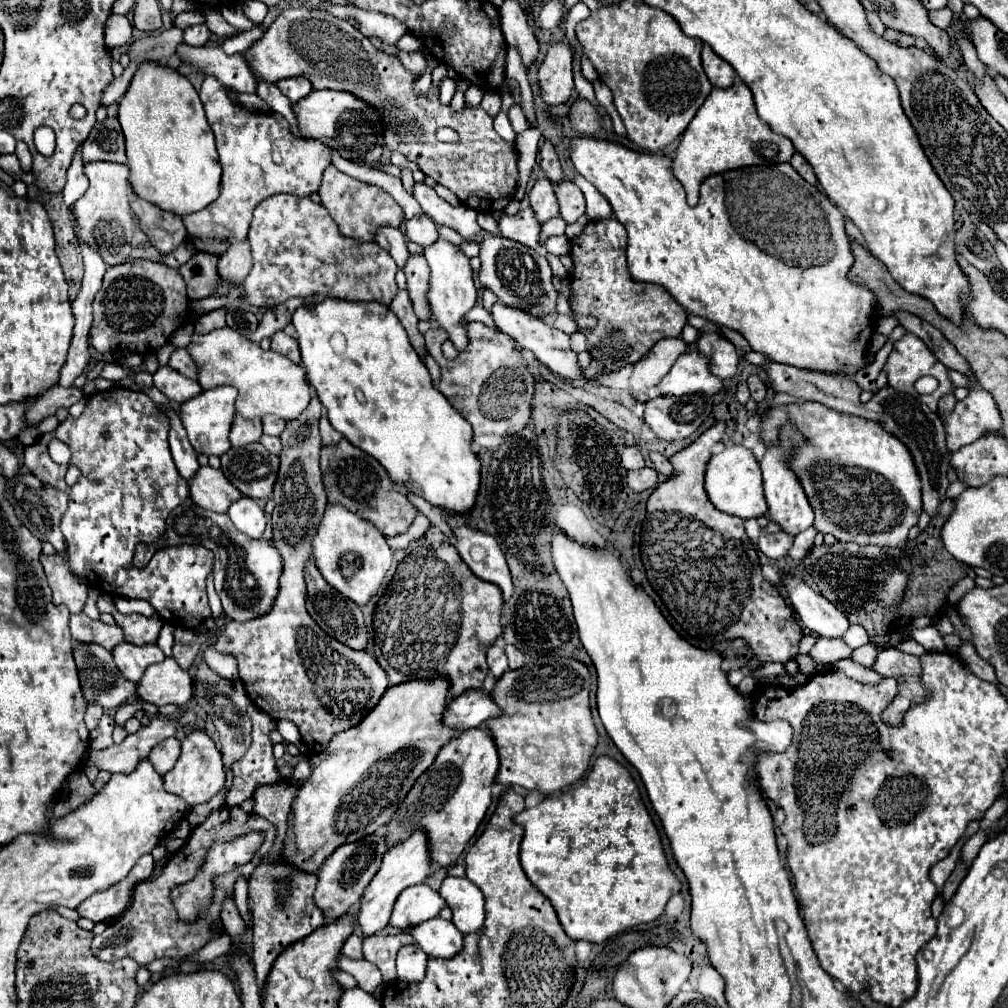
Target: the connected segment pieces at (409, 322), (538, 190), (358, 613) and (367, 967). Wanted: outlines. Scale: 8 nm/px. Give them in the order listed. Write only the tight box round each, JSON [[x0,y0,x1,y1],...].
[[390,290,428,360],[528,178,560,224],[304,560,368,650],[340,956,382,992]]

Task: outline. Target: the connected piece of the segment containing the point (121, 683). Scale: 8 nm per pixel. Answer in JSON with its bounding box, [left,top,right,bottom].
[74,644,138,710]

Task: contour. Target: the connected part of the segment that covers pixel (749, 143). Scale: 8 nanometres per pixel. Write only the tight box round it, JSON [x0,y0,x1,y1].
[674,84,794,206]

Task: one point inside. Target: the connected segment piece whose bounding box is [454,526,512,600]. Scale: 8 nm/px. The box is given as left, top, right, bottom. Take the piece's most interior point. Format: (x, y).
(479, 550)

